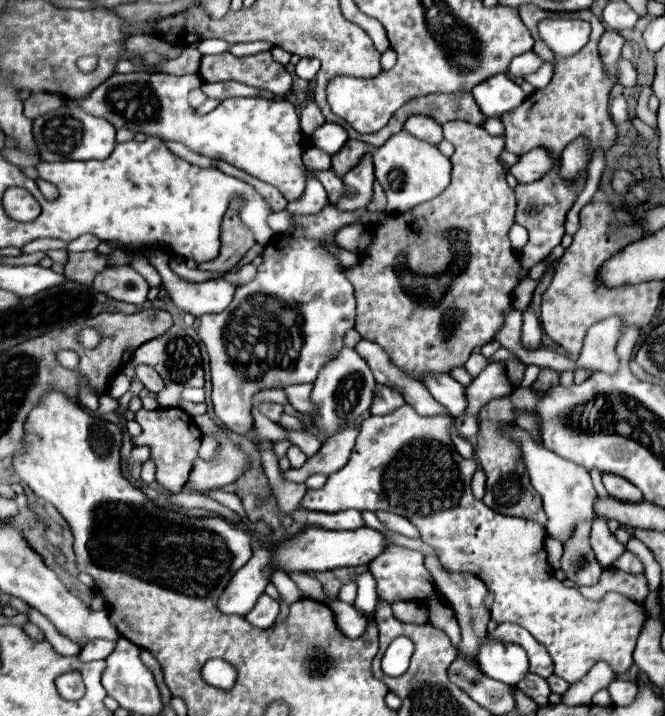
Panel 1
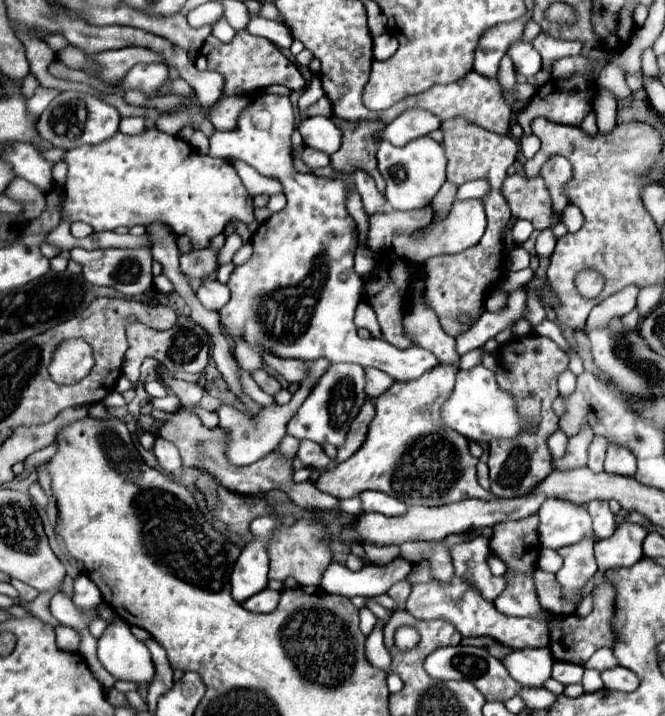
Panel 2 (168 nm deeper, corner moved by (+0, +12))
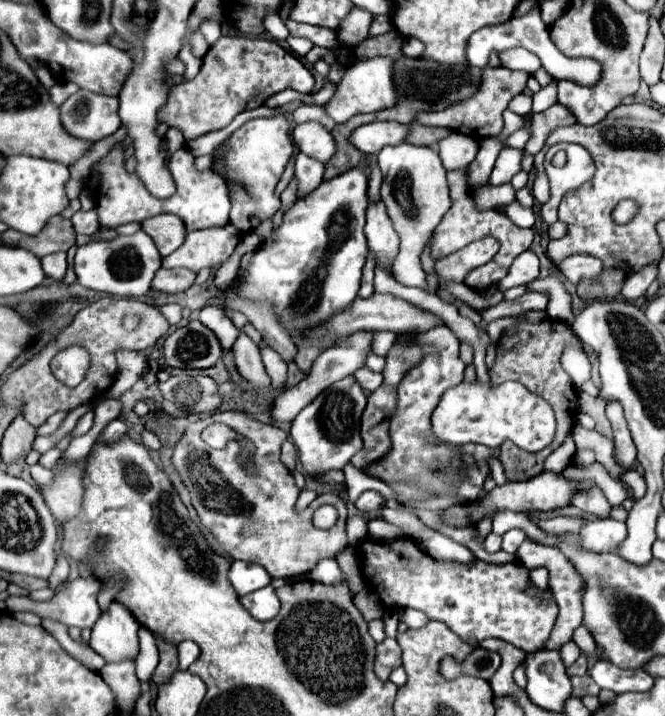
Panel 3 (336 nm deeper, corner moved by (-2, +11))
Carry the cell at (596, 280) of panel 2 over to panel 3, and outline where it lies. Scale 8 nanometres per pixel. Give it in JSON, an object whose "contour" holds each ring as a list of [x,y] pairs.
{"contour":[[[571,255],[567,257],[559,271],[573,283],[579,285],[581,281],[597,281],[603,273],[603,263],[597,257],[589,255]]]}

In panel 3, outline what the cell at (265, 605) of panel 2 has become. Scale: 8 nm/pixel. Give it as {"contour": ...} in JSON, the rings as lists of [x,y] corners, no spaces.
{"contour":[[[267,585],[255,593],[249,593],[247,597],[241,599],[241,603],[259,621],[269,621],[279,613],[279,599],[271,585]]]}

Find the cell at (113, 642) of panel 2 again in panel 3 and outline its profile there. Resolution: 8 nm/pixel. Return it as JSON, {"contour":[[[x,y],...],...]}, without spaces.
{"contour":[[[113,601],[109,611],[99,617],[91,631],[91,649],[107,663],[133,661],[139,655],[139,623],[121,603]]]}

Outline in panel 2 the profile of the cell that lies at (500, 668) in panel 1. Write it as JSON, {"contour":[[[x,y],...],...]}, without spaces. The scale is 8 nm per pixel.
{"contour":[[[549,646],[515,650],[501,662],[509,670],[511,678],[525,688],[543,688],[551,678],[551,668],[555,664]]]}

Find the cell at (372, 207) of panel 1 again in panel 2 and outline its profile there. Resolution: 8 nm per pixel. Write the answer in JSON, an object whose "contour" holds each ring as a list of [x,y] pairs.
{"contour":[[[337,116],[335,124],[343,132],[343,144],[341,148],[331,156],[331,168],[335,172],[353,174],[355,170],[365,170],[375,178],[377,188],[383,192],[386,182],[377,169],[376,152],[379,146],[378,140],[373,140],[373,132],[379,132],[385,124],[381,120],[367,120],[367,122],[347,122]]]}

